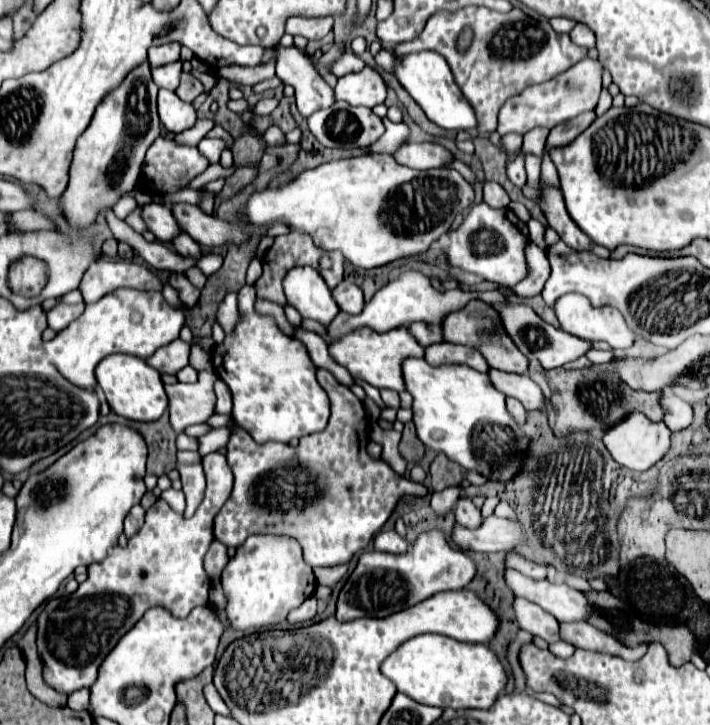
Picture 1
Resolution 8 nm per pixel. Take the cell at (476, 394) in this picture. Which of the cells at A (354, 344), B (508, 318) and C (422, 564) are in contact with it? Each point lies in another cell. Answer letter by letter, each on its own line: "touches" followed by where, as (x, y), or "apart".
A: touches (402, 369)
B: apart
C: apart

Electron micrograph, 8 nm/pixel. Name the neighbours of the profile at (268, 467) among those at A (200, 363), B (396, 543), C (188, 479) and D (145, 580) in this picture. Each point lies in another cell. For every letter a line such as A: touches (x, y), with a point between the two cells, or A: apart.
A: apart
B: touches (373, 537)
C: apart
D: touches (229, 495)

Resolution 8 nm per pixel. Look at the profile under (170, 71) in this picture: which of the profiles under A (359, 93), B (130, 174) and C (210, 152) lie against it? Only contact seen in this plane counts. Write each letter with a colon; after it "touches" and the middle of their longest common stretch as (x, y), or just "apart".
A: apart
B: touches (153, 79)
C: apart

